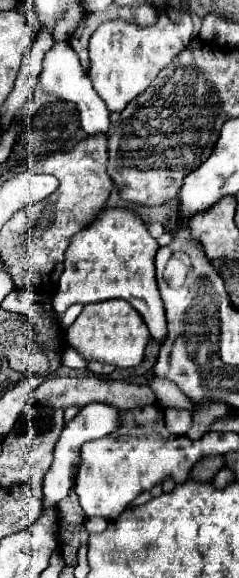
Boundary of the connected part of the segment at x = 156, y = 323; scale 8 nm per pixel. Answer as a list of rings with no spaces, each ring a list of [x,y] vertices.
[[[124,208],[102,210],[92,226],[80,230],[72,238],[70,248],[66,250],[64,272],[52,298],[52,308],[64,314],[68,306],[76,302],[94,304],[110,298],[122,298],[130,302],[132,308],[144,318],[152,338],[164,340],[164,306],[156,288],[154,272],[154,256],[158,248],[158,242],[148,234],[148,228],[138,214]]]

